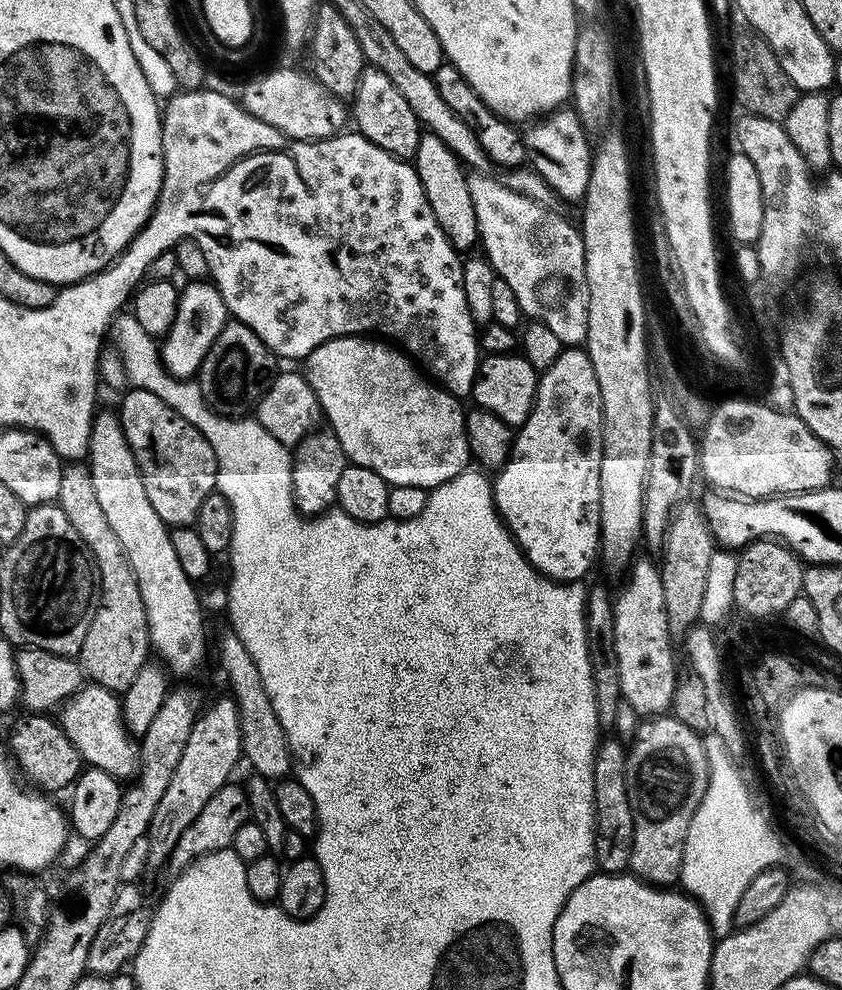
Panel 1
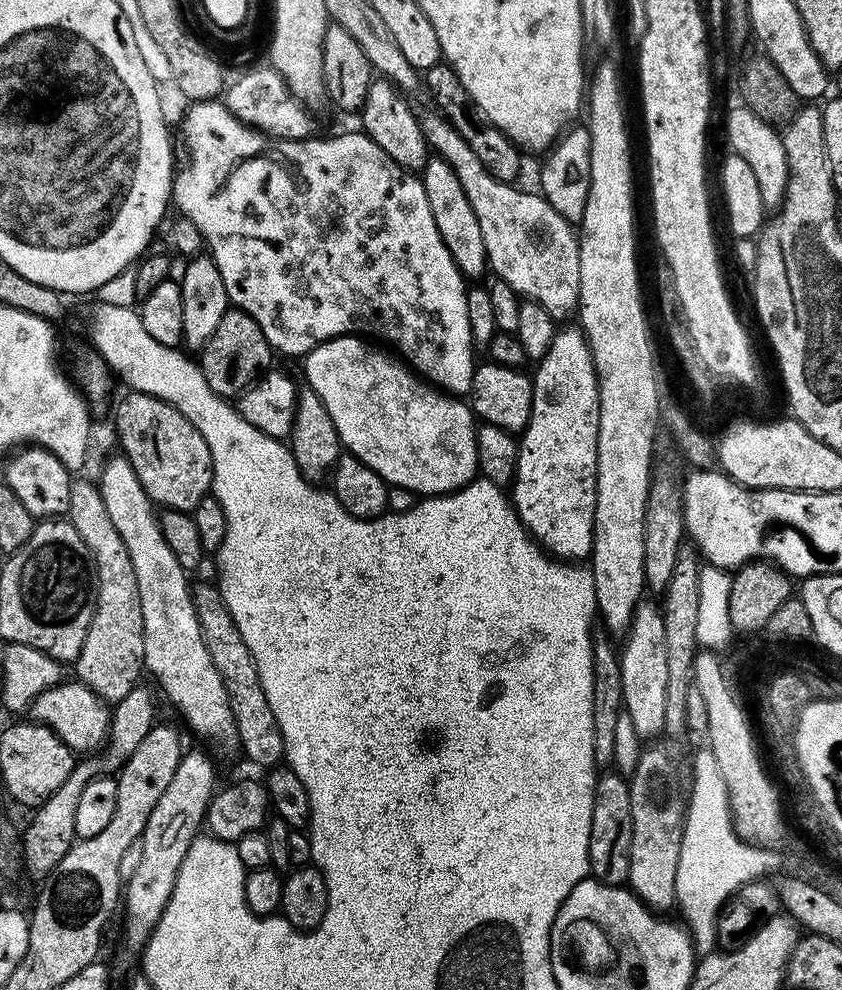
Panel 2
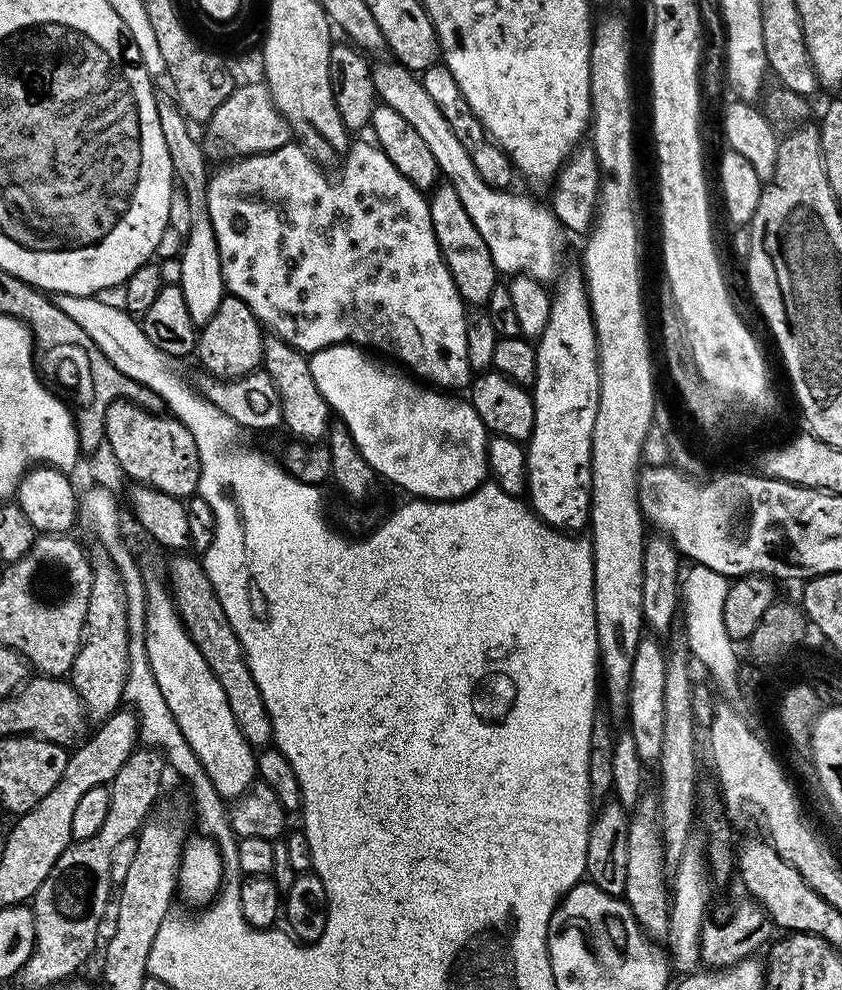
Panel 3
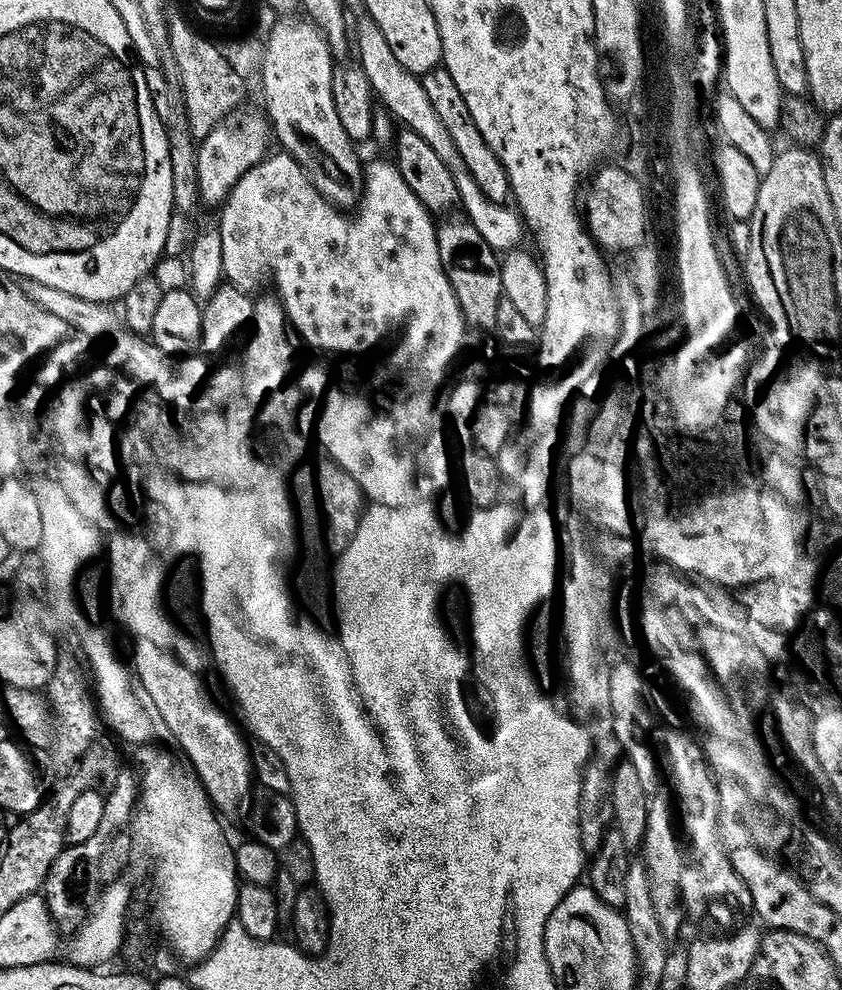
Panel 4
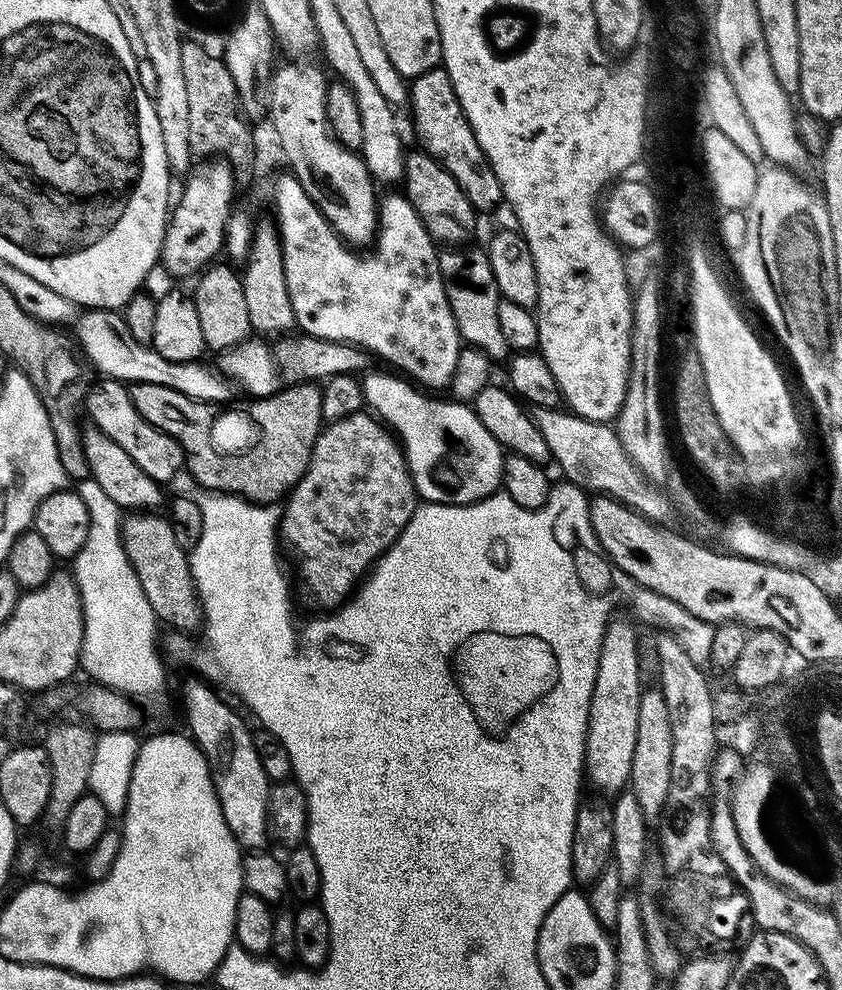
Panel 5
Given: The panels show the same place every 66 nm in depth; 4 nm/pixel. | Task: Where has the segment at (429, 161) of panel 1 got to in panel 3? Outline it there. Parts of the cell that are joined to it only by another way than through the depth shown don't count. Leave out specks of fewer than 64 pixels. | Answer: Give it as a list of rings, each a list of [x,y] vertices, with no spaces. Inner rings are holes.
[[[446,182],[437,184],[428,196],[428,209],[440,253],[454,278],[456,289],[460,291],[460,297],[472,306],[487,305],[490,294],[498,286],[498,271],[494,258],[490,258],[486,241],[482,234],[478,234],[478,226],[470,222],[470,214],[466,214],[466,206],[462,206],[454,186]]]

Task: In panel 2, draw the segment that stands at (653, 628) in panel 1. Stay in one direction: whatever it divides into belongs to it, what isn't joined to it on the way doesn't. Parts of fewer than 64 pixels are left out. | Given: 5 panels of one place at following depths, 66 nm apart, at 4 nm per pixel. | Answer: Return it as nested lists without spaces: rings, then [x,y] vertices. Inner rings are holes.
[[[648,598],[641,599],[632,615],[628,635],[623,637],[620,653],[622,686],[624,687],[624,710],[628,711],[641,741],[652,742],[659,732],[665,731],[666,680],[669,678],[666,659],[666,626],[659,603],[651,604]]]

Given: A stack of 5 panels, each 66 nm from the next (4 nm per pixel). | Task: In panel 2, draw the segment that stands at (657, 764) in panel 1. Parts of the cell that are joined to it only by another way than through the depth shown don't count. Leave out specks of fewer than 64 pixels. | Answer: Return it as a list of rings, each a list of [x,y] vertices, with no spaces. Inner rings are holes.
[[[653,743],[641,751],[637,769],[628,780],[634,834],[630,842],[627,887],[653,912],[664,914],[672,903],[677,903],[676,879],[682,876],[682,845],[686,840],[686,764],[684,768],[678,749],[660,743]]]

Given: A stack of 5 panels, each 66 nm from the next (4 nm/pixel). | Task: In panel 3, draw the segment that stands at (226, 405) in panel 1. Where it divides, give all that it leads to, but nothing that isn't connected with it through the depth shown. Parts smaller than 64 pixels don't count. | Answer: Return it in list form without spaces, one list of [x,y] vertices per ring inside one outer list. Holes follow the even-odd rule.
[[[226,294],[214,316],[198,332],[198,357],[205,373],[219,380],[241,380],[261,367],[264,359],[265,329],[260,319],[242,302],[242,298]]]

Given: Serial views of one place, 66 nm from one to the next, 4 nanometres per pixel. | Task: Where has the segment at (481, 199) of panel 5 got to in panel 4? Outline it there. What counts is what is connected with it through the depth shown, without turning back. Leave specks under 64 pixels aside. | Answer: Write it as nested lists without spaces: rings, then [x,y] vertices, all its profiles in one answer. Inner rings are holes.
[[[443,66],[426,70],[426,74],[420,77],[422,90],[426,90],[426,98],[430,98],[430,106],[434,106],[434,114],[442,120],[442,126],[446,126],[446,134],[450,134],[450,142],[454,142],[454,150],[462,158],[466,170],[470,170],[470,178],[478,182],[478,190],[486,194],[486,198],[495,204],[503,204],[512,195],[510,178],[494,150],[482,138],[482,130],[474,122],[470,114],[470,106],[466,106],[466,98],[462,98],[462,90],[458,90],[458,82],[450,78],[450,70]]]

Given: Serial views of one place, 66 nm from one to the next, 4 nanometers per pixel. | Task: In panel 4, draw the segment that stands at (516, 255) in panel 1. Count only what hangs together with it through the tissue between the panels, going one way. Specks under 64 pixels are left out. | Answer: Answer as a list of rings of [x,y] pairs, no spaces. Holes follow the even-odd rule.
[[[360,14],[360,17],[357,20],[355,17],[354,20],[354,56],[366,78],[370,78],[373,97],[379,103],[381,100],[385,104],[381,105],[403,127],[414,130],[414,134],[422,134],[422,138],[426,138],[426,142],[430,142],[430,147],[438,153],[438,158],[446,162],[450,174],[454,174],[459,207],[464,207],[463,215],[476,227],[478,234],[482,234],[482,238],[486,238],[486,242],[490,242],[490,246],[494,249],[511,250],[517,247],[524,232],[526,233],[526,225],[519,211],[507,203],[490,202],[486,194],[478,190],[478,182],[470,178],[470,170],[466,170],[458,150],[454,150],[454,142],[450,142],[446,126],[442,126],[442,120],[438,118],[438,114],[434,114],[434,106],[430,106],[430,98],[426,98],[426,90],[422,90],[420,77],[406,70],[406,66],[399,64],[398,58],[394,58],[394,53],[390,51],[390,45],[386,43],[382,30],[378,30],[374,18],[370,18],[367,14]]]

